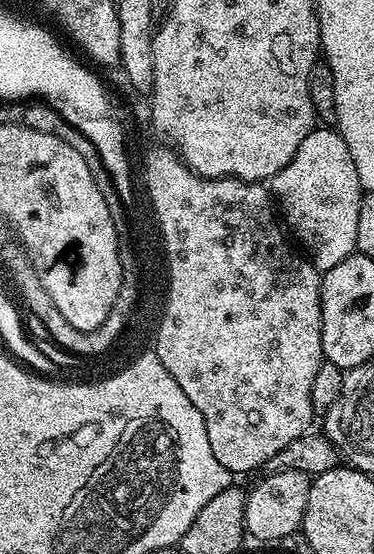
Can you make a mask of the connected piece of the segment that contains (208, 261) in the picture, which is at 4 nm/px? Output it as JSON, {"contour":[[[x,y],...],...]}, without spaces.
{"contour":[[[163,149],[167,150],[148,152],[145,182],[167,180],[167,244],[171,246],[173,252],[175,286],[173,309],[169,311],[166,321],[157,324],[153,334],[153,349],[161,364],[165,364],[165,370],[182,382],[193,408],[201,412],[205,420],[205,432],[209,432],[209,448],[213,448],[213,456],[217,456],[217,464],[221,464],[221,468],[225,468],[233,476],[251,474],[259,469],[262,471],[267,462],[273,460],[277,452],[281,452],[281,448],[286,448],[291,441],[297,440],[312,429],[311,417],[316,417],[317,414],[311,399],[313,380],[317,380],[317,368],[321,368],[325,360],[321,344],[321,271],[298,249],[295,251],[287,243],[288,235],[277,217],[277,206],[273,201],[273,195],[264,183],[246,182],[240,178],[202,178],[200,174],[194,174],[188,168],[174,149]]]}

